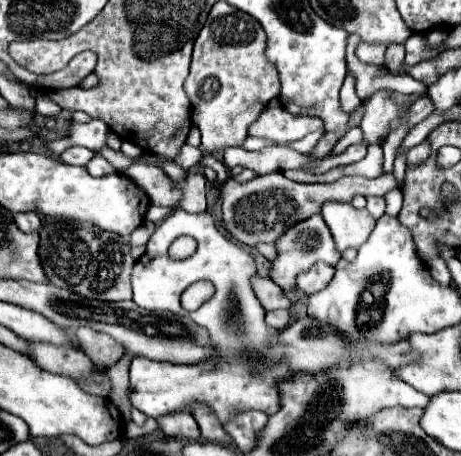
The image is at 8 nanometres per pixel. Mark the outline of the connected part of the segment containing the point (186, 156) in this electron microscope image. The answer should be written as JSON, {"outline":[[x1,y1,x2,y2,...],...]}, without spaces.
{"outline":[[184,144,182,150,180,150,180,154,172,162,176,162,180,168,192,168,192,166,198,164,200,156,202,156,202,152,198,148,194,148,190,144]]}

